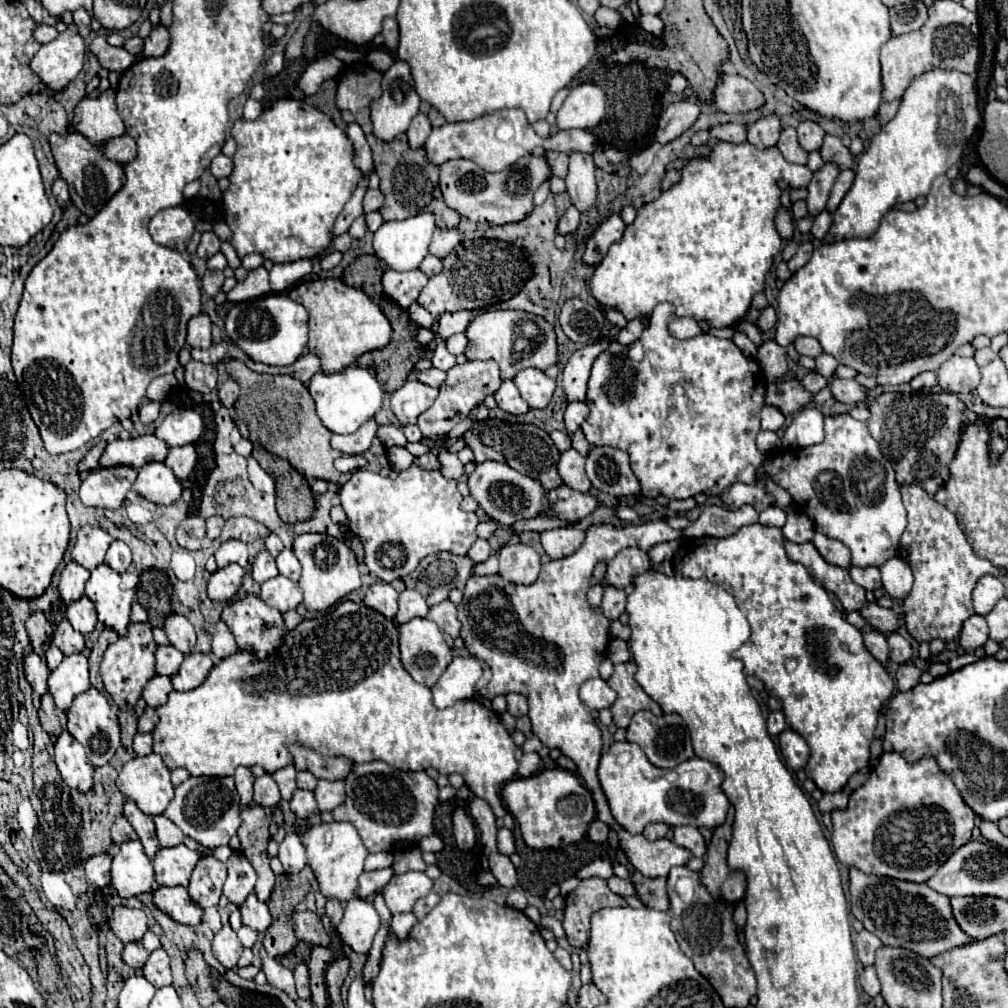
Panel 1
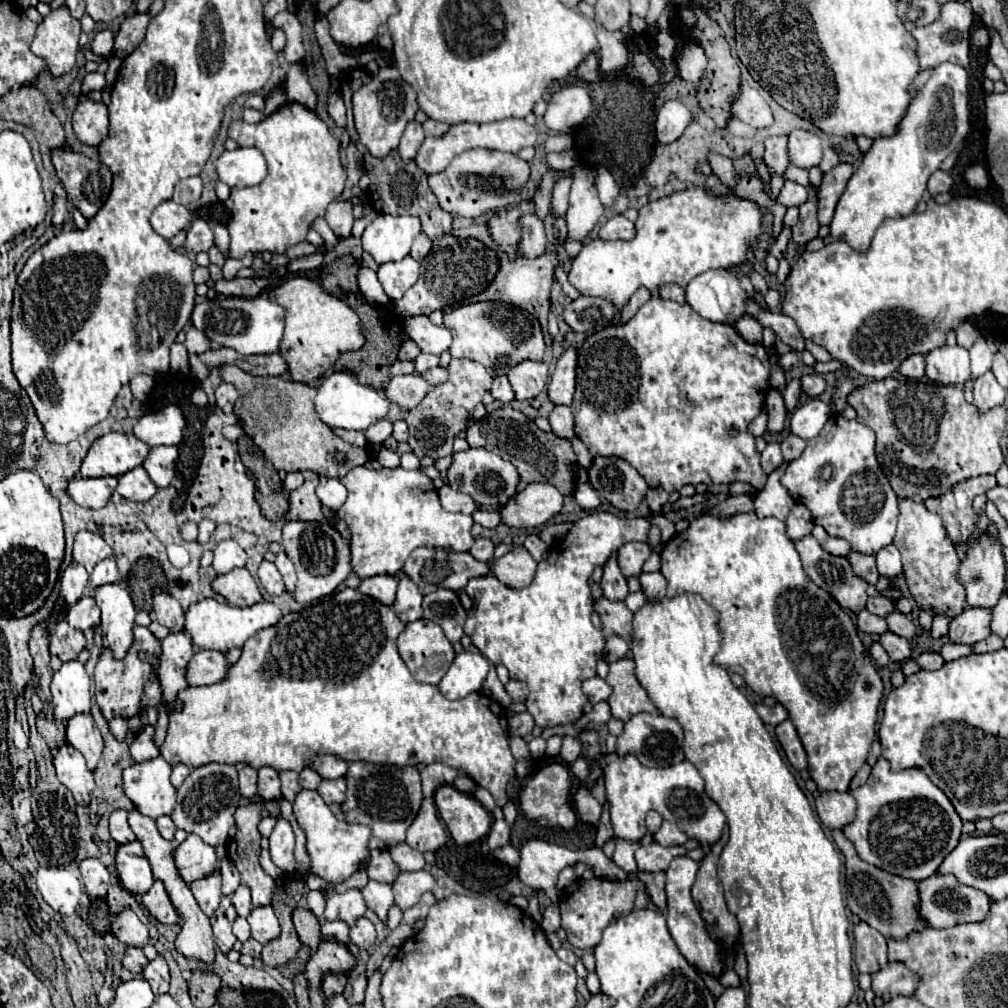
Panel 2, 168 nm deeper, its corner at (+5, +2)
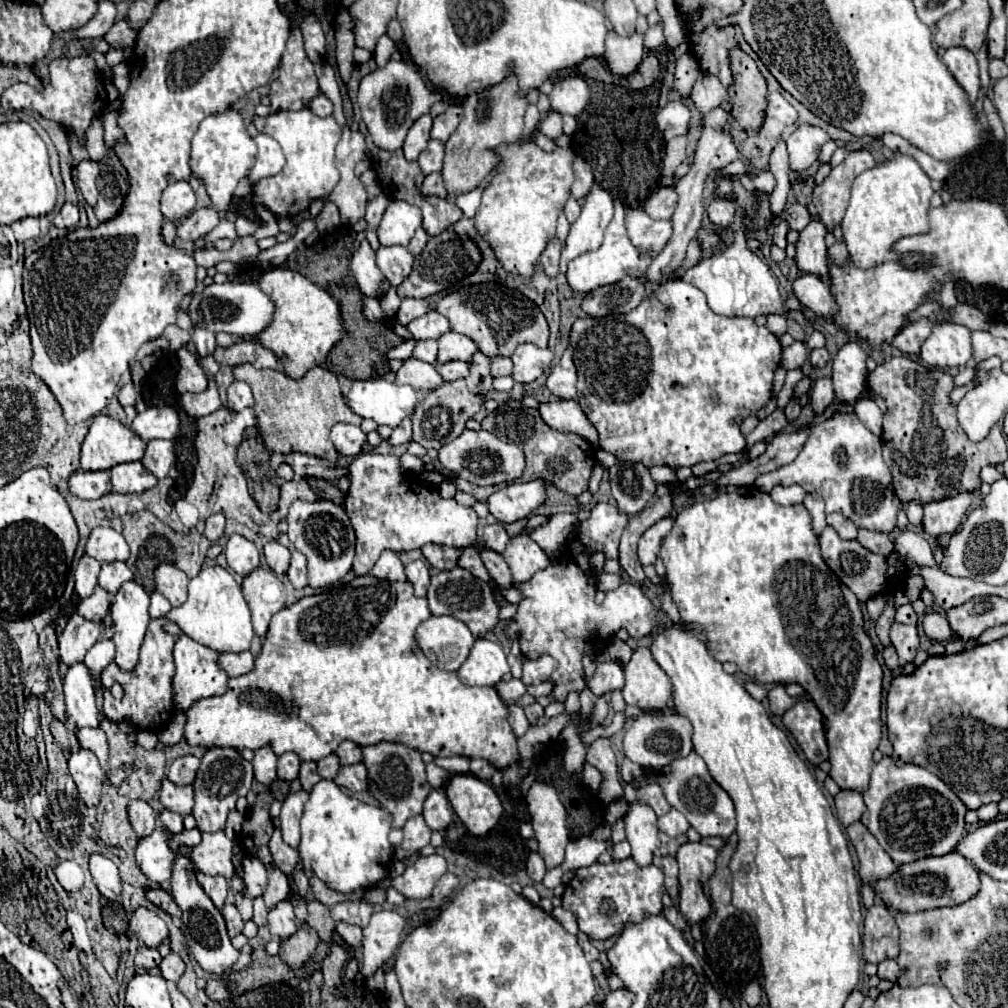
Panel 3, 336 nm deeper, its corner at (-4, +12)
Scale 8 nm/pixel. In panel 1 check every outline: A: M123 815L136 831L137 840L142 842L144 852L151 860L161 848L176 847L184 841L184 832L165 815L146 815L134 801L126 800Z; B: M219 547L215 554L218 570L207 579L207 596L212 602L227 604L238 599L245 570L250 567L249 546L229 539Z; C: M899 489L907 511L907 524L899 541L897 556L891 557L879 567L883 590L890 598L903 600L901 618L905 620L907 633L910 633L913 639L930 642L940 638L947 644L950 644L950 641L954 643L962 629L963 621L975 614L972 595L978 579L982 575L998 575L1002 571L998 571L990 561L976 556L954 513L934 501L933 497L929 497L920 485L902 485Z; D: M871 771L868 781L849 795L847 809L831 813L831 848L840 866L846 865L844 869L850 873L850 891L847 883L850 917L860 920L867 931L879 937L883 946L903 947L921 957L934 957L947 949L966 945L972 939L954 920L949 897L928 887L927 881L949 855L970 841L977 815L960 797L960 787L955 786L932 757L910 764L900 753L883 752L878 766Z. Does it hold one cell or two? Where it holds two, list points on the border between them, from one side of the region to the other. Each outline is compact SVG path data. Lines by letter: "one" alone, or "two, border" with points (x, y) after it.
A: two, border (152, 817), (156, 836), (161, 847)
B: two, border (218, 568), (233, 562), (245, 569)
C: two, border (897, 556), (909, 566), (912, 573), (911, 589), (903, 600)
D: two, border (846, 869), (852, 865), (866, 873), (891, 876), (914, 882), (926, 882)

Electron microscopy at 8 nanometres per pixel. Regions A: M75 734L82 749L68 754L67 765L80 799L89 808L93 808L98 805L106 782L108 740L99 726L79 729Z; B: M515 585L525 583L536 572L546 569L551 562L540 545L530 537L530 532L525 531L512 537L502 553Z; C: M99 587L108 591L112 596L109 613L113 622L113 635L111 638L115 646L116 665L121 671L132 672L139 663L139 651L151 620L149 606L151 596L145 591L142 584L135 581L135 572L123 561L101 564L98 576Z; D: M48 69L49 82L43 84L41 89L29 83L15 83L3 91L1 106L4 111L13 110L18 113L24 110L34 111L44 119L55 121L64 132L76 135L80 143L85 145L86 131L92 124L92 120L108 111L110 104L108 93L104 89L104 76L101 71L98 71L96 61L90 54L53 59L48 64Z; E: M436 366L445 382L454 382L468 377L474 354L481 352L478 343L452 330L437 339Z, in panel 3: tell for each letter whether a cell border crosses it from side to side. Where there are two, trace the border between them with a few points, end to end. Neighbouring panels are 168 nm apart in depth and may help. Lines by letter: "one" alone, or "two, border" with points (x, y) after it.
A: two, border (82, 748), (89, 750), (104, 770)
B: one
C: two, border (134, 580), (131, 579), (125, 582), (112, 597)
D: one
E: two, border (469, 364), (464, 360), (456, 359), (436, 365)

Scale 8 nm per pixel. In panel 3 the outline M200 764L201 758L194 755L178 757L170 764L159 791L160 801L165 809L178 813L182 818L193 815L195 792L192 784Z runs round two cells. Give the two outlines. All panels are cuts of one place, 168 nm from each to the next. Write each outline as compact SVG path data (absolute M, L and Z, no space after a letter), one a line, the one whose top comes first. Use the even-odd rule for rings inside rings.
M194 755L181 756L167 768L166 778L180 787L191 786L196 779L201 758Z
M165 778L162 780L159 792L161 804L165 809L178 813L182 818L186 815L193 815L195 792L192 785L180 787Z

